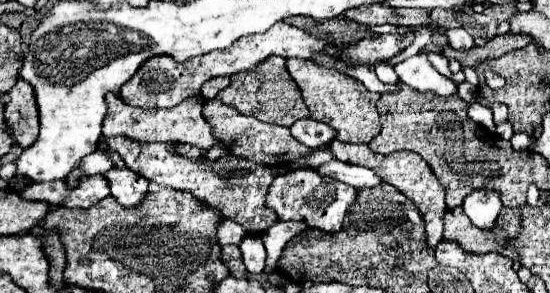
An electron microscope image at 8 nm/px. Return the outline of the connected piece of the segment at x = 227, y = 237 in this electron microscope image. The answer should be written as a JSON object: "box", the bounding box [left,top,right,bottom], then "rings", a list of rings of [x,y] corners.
{"box":[218,219,248,245],"rings":[[[224,219],[224,221],[222,221],[222,225],[218,227],[218,231],[220,231],[220,233],[218,233],[218,239],[220,239],[220,243],[222,243],[222,245],[226,245],[226,243],[240,245],[240,243],[242,243],[242,239],[248,235],[244,227],[236,225],[236,223],[234,223],[234,221],[230,221],[230,219]]]}

